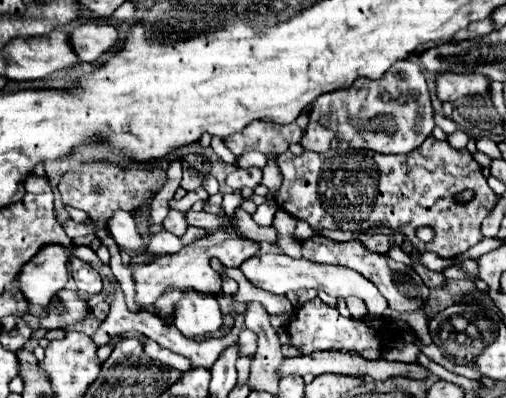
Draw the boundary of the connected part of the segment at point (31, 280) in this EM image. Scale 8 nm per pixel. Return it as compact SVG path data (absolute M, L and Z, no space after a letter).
M57 244L43 248L19 274L19 290L29 304L49 306L53 296L65 288L69 274L69 252Z

